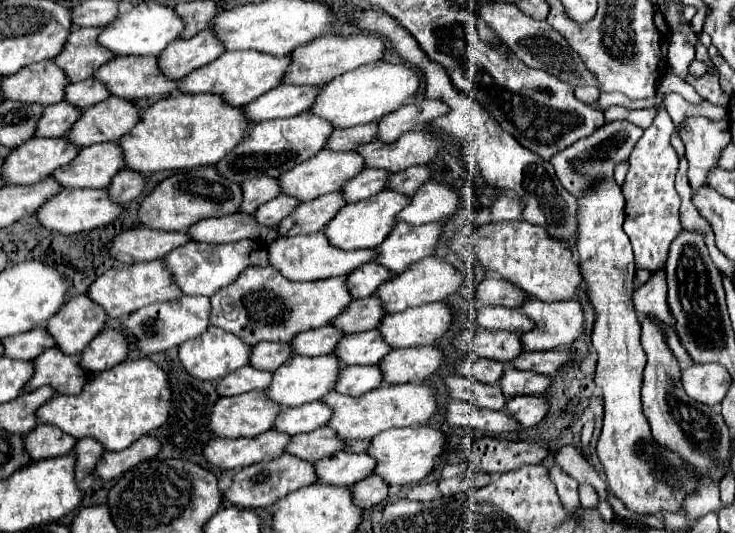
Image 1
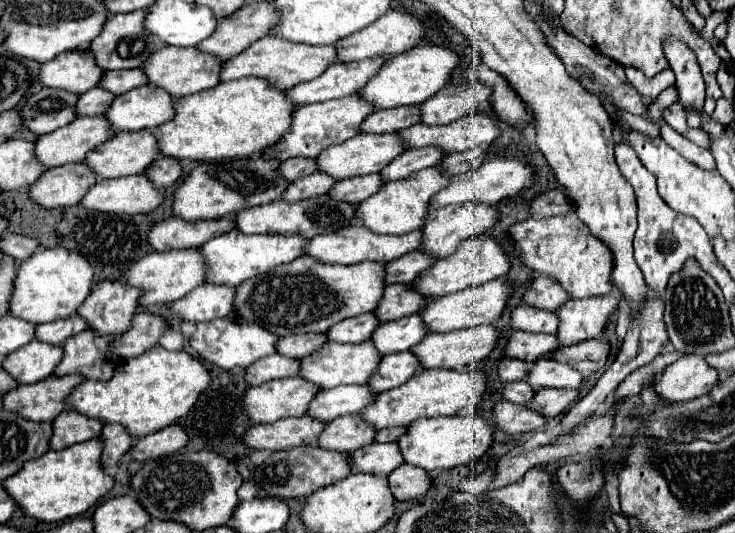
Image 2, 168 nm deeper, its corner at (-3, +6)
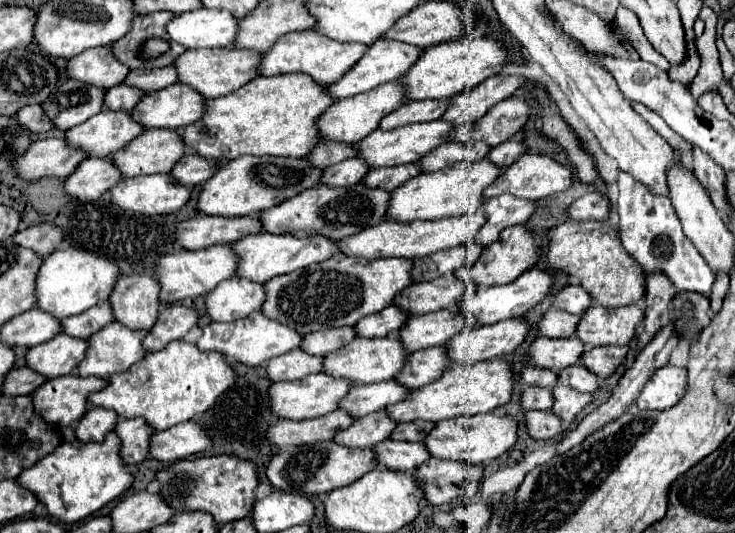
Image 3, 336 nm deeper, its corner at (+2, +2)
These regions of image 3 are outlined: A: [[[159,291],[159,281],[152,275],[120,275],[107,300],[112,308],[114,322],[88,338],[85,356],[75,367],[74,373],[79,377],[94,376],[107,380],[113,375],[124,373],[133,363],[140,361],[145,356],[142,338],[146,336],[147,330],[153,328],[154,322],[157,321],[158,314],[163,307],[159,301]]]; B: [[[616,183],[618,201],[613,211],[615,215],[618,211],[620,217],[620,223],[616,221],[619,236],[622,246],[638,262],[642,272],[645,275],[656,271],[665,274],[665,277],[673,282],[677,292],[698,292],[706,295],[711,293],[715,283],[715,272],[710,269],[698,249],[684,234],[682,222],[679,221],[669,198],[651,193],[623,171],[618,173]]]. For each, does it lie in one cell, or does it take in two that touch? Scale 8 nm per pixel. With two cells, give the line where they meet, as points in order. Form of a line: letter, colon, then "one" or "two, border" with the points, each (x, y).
A: two, border (114, 320), (121, 322), (129, 328), (146, 332)
B: one

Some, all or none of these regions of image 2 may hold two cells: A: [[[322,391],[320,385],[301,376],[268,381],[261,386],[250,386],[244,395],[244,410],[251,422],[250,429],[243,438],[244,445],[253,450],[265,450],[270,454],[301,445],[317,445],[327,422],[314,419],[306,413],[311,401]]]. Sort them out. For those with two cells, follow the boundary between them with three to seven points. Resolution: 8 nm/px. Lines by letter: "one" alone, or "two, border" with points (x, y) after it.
A: two, border (305, 415), (278, 418), (270, 423), (251, 424)

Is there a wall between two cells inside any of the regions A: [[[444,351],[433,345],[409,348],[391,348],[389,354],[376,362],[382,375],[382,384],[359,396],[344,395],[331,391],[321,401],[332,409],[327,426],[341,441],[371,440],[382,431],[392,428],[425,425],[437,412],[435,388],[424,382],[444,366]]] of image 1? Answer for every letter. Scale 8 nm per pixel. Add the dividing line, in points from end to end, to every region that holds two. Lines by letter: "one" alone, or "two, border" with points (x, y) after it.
A: two, border (423, 383), (402, 383), (382, 384)

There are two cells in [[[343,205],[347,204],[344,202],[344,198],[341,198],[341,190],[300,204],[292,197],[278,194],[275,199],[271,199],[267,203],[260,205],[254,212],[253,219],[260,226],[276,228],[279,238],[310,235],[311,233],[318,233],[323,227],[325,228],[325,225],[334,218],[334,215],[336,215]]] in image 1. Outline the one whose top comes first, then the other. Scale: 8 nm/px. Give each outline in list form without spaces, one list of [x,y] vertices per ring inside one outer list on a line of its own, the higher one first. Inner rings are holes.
[[[341,190],[300,203],[275,227],[277,236],[281,238],[318,233],[343,205],[347,204],[341,198]]]
[[[278,194],[275,199],[260,205],[254,212],[253,219],[260,226],[275,228],[282,219],[294,211],[297,205],[299,204],[292,197]]]

